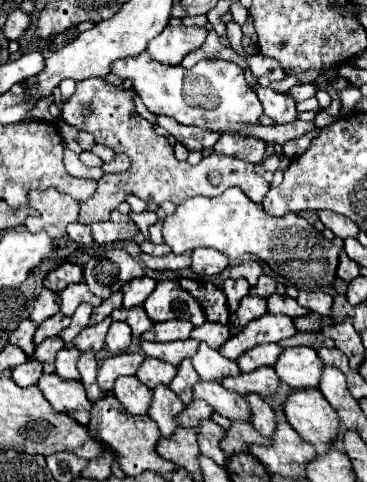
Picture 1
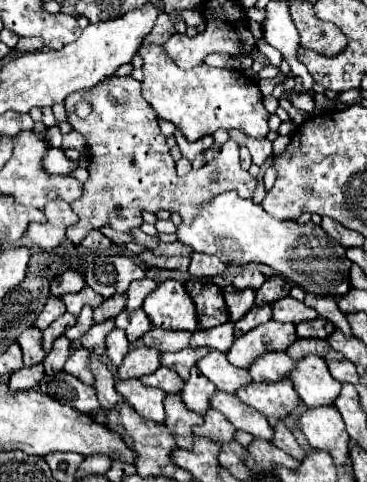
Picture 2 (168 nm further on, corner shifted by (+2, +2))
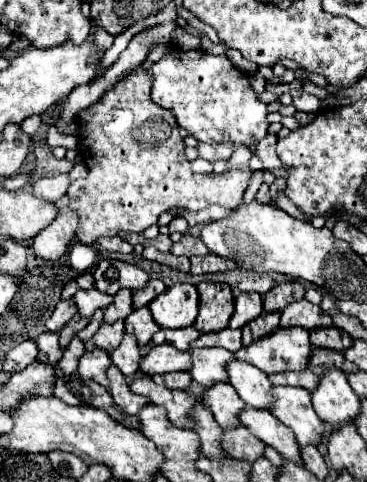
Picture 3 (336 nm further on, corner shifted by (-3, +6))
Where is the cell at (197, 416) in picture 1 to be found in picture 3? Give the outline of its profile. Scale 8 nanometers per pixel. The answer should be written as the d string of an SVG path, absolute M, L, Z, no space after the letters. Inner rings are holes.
M244 426L224 432L224 450L238 460L246 460L252 464L256 462L256 458L264 456L264 448L266 446Z

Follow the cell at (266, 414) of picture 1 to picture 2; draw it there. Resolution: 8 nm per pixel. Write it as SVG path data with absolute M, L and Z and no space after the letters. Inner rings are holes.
M277 422L277 426L273 426L273 440L271 440L277 448L281 448L283 452L287 452L289 456L293 456L295 460L303 458L303 450L301 446L295 442L295 436L287 430L287 426L283 422Z

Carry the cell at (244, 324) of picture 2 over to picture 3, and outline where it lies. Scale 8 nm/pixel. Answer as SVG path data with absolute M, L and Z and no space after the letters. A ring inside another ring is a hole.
M260 314L256 320L248 322L244 328L242 328L242 344L248 346L250 342L262 338L262 336L268 336L268 334L274 334L276 330L280 328L280 314Z

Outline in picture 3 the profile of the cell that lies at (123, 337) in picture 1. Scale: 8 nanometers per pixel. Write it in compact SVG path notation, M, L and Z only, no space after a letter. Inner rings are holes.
M124 334L122 344L110 354L114 366L124 374L124 376L136 376L140 372L140 346L132 334Z

